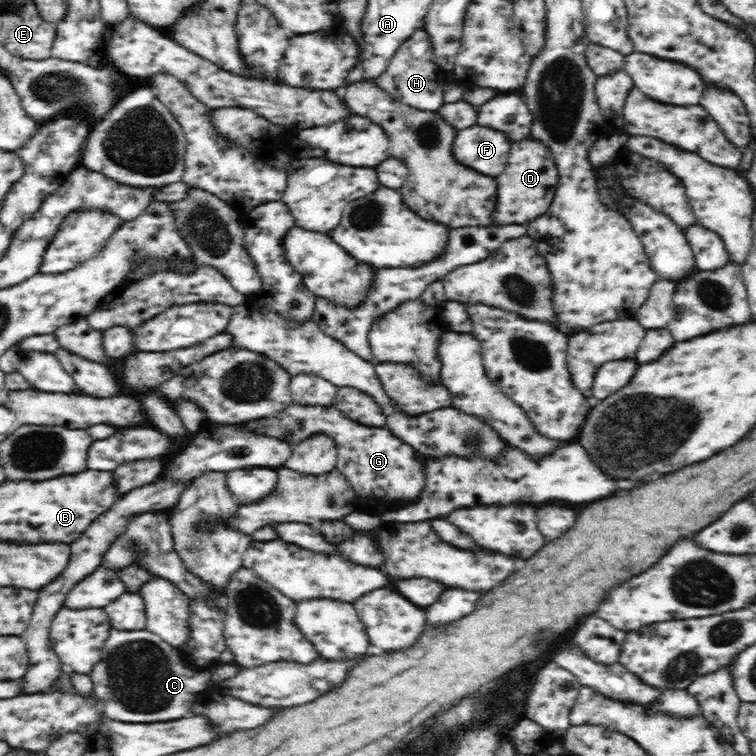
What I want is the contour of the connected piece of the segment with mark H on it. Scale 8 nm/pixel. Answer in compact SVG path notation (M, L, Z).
M424 28L415 30L413 35L400 45L396 54L390 58L388 68L382 76L374 79L368 78L366 81L378 85L380 89L389 92L390 96L396 100L418 110L434 112L444 104L442 84L446 84L446 80L442 80L442 68L438 68L430 35Z

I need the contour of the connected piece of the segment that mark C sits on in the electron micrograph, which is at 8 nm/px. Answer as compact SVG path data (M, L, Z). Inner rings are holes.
M111 627L104 642L100 662L90 672L93 683L93 697L105 708L104 717L123 723L157 723L190 716L192 706L202 700L202 692L207 689L212 670L198 670L188 667L176 647L168 644L154 633L144 629L123 631Z

